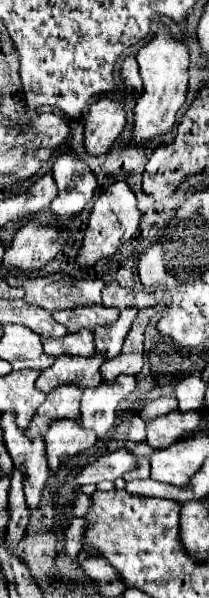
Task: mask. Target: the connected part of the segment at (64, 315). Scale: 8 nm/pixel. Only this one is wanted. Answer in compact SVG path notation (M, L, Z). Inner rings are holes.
M92 304L92 306L78 306L72 310L54 310L52 316L56 322L64 324L68 332L76 332L80 328L94 330L100 324L110 324L118 318L118 308L108 308L104 304Z

